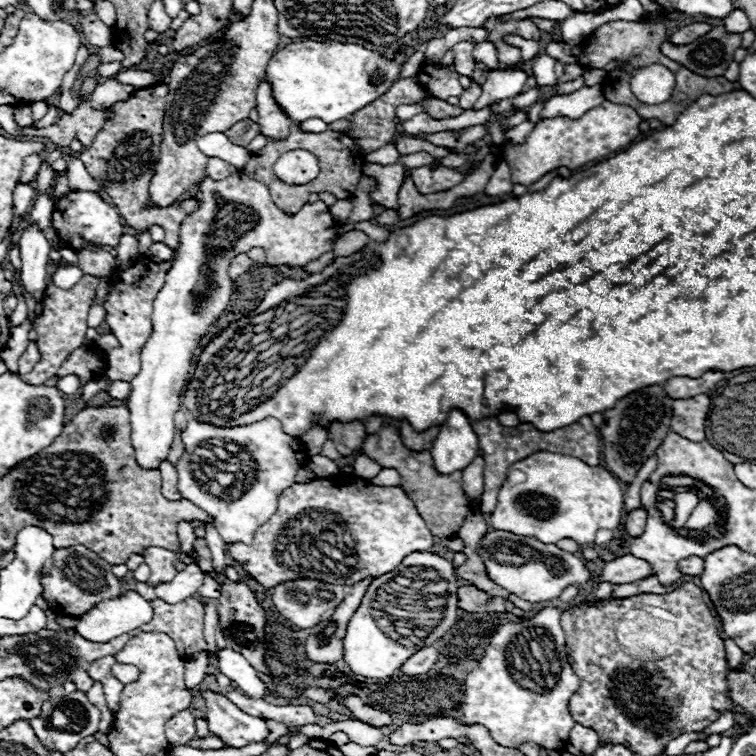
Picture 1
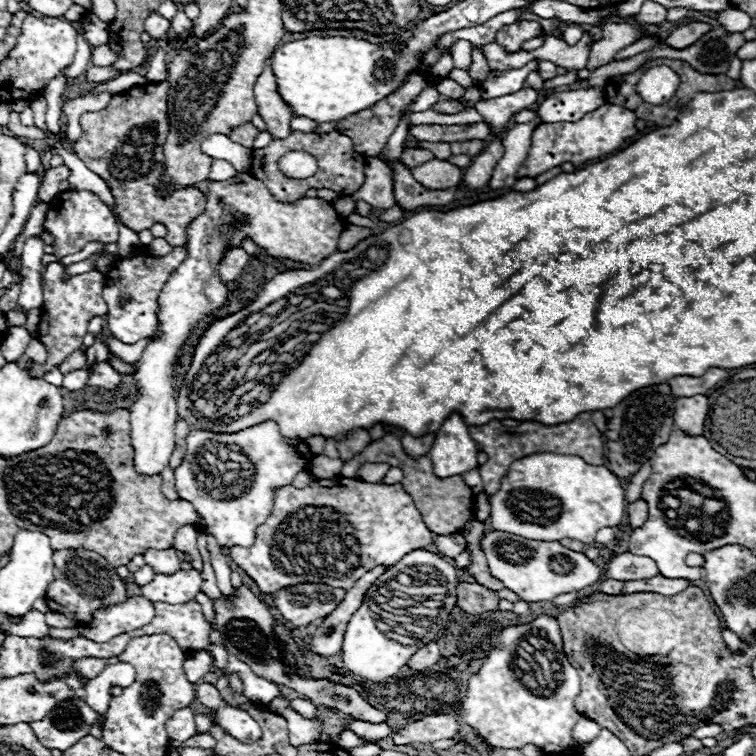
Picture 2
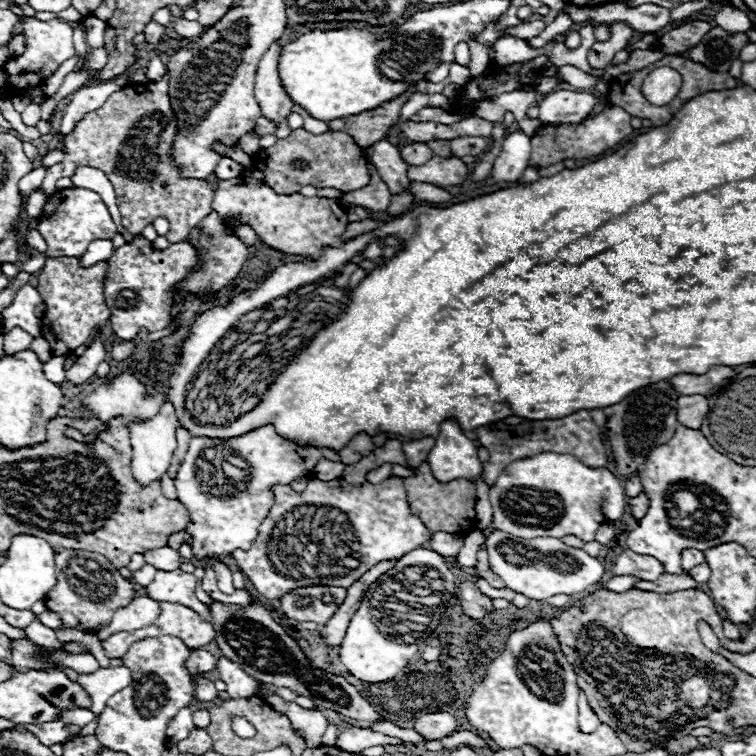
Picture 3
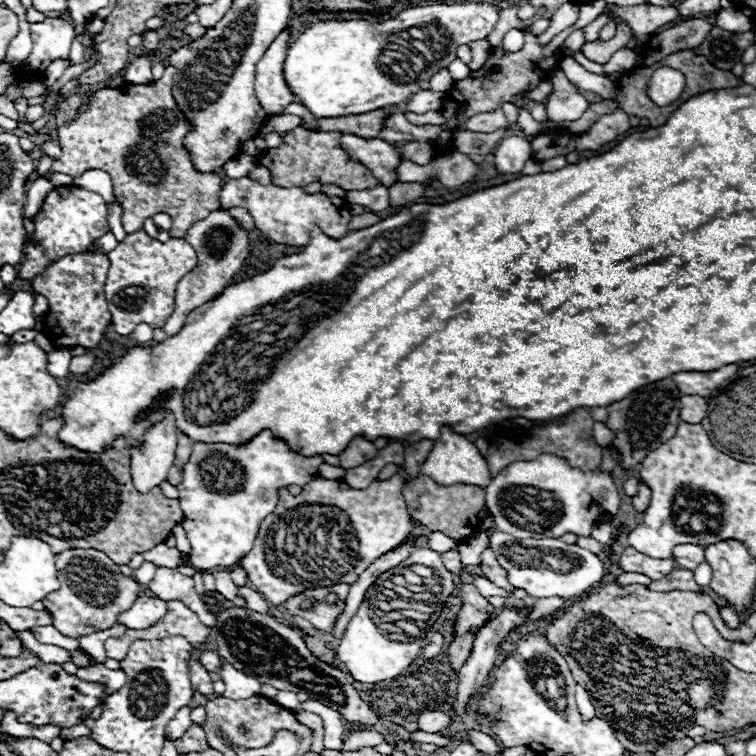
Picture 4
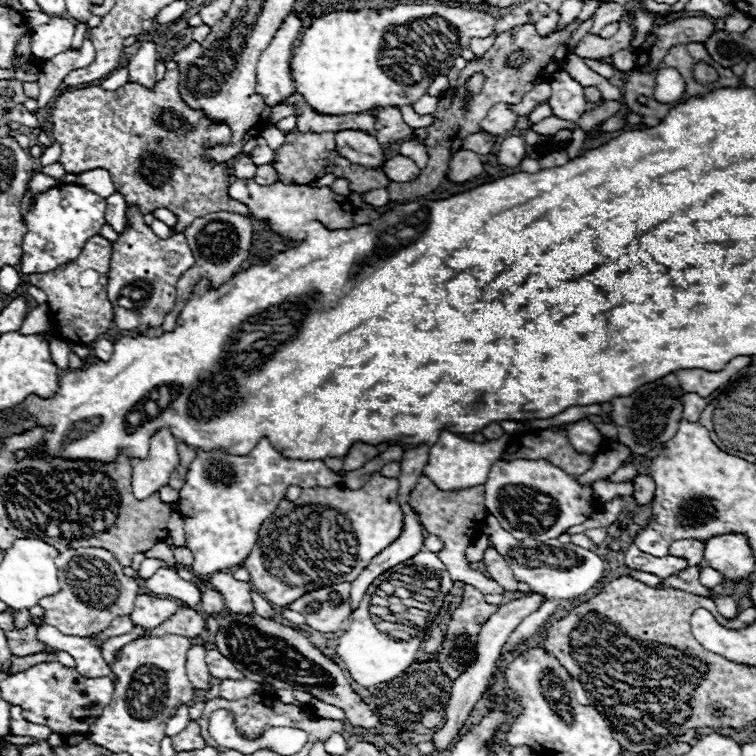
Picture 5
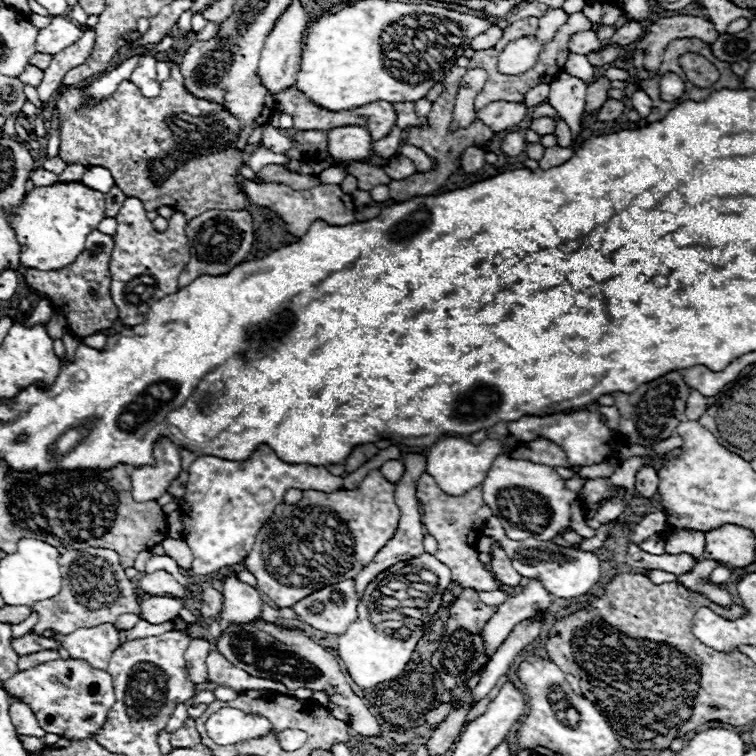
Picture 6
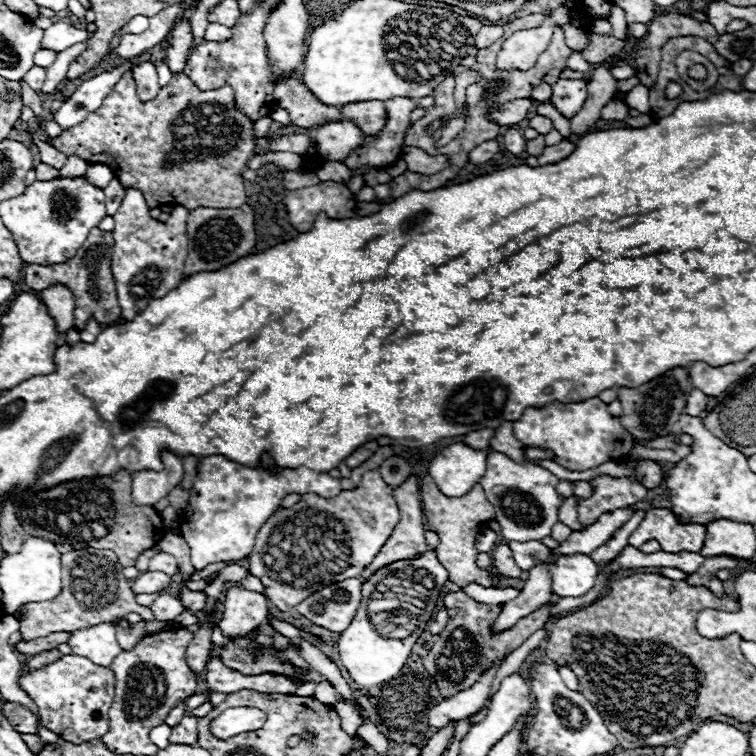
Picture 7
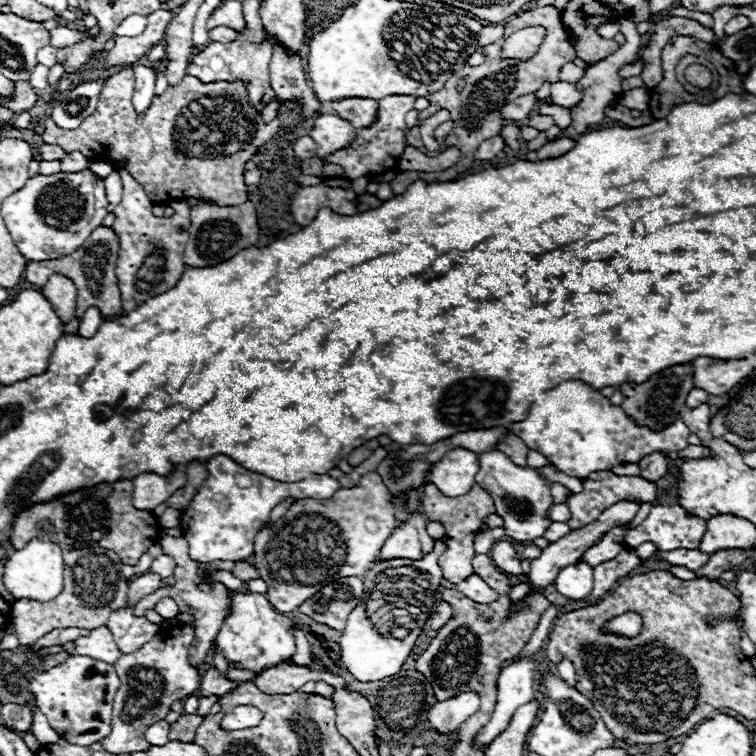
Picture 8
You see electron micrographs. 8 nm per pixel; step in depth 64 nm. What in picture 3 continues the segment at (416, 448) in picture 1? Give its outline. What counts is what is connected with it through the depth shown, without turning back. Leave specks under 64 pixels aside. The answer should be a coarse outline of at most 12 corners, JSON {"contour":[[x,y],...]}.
{"contour":[[434,438],[404,442],[408,466],[416,470],[434,446]]}

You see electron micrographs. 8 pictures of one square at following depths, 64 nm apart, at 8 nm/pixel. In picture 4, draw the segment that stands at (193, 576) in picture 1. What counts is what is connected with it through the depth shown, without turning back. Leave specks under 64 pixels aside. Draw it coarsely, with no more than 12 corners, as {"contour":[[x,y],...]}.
{"contour":[[158,568],[148,590],[160,600],[180,600],[216,626],[216,616],[178,570]]}

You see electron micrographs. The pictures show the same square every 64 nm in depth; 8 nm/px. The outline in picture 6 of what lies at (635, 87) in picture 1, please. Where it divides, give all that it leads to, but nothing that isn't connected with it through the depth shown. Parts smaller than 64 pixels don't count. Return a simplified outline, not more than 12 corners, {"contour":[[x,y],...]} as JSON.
{"contour":[[676,74],[660,80],[660,98],[678,100],[684,94],[684,82]]}

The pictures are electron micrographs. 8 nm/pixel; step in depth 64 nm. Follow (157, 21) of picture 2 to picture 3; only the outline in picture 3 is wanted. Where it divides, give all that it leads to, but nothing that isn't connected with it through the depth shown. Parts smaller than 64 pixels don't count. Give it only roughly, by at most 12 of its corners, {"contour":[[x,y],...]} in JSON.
{"contour":[[148,22],[144,38],[148,44],[158,44],[164,36],[164,26]]}

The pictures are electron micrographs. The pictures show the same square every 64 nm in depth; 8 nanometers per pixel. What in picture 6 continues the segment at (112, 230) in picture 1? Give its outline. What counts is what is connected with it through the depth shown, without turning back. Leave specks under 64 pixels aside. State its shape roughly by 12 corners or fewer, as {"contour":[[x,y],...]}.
{"contour":[[82,182],[34,186],[10,218],[26,268],[76,260],[104,218]]}

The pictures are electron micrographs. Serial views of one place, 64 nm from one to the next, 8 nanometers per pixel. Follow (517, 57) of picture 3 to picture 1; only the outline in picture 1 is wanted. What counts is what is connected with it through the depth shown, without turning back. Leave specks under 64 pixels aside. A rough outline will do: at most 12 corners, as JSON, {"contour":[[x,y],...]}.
{"contour":[[480,42],[474,60],[496,70],[500,66],[492,42]]}

